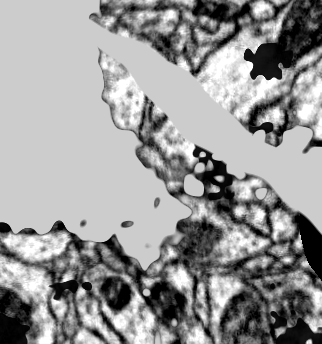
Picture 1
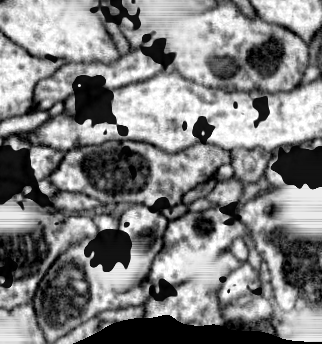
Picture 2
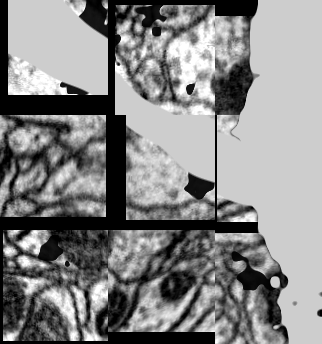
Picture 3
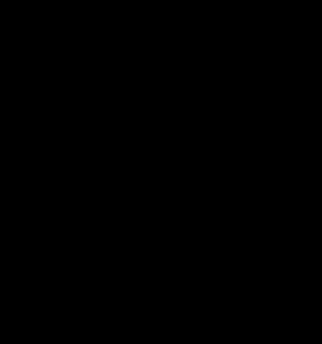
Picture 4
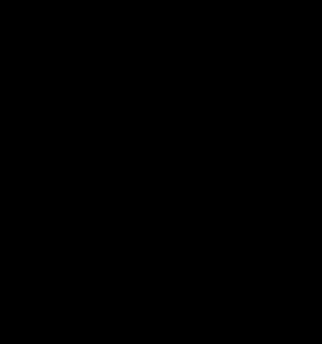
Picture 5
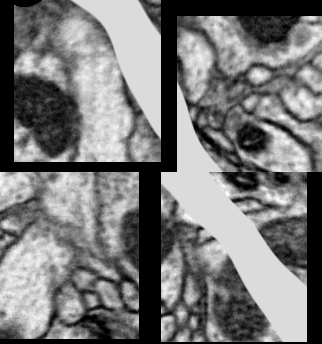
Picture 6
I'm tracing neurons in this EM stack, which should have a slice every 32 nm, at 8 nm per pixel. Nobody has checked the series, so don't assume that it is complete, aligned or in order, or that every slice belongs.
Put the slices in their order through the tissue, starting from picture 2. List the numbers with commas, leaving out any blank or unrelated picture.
2, 3, 6, 1

